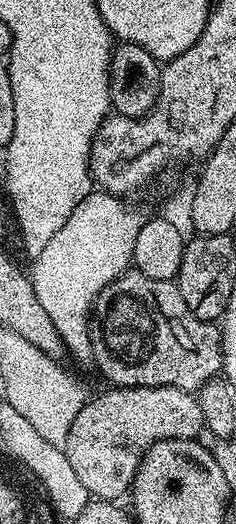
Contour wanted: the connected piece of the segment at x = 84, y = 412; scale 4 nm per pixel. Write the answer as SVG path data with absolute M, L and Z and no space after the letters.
M112 387L97 399L89 398L73 419L62 442L62 450L70 461L75 476L93 500L120 501L129 494L136 466L149 447L163 439L195 439L205 430L197 396L177 387Z

